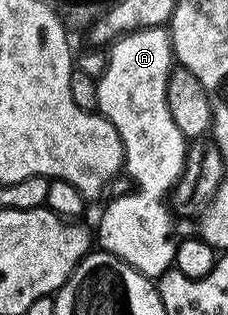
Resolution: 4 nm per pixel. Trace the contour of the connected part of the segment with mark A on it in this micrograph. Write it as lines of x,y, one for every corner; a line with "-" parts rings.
165,26
161,27
140,27
137,31
129,31
127,35
119,35
114,40
108,51
106,68
104,73
99,77
98,81
98,109
97,114
103,115
113,127
118,130
118,136
122,139
122,153
124,156
125,174
130,174
130,179
138,188
130,191
127,195
122,195
119,199
114,199
106,207
106,212
102,215
102,220
98,223
98,231
96,227
96,243
101,250
112,253
116,257
120,257
128,265
132,265
132,269
136,269
141,275
146,275
152,280
160,278
165,271
174,267
174,254
179,245
179,240
174,239
174,219
170,216
170,211
166,208
166,191
170,191
178,183
178,178
182,175
182,170
186,167
186,147
188,141
180,133
180,129
176,129
176,121
172,121
172,109
168,105
168,80
170,80
170,72
174,70
176,60
174,57
174,48
170,46
170,32

